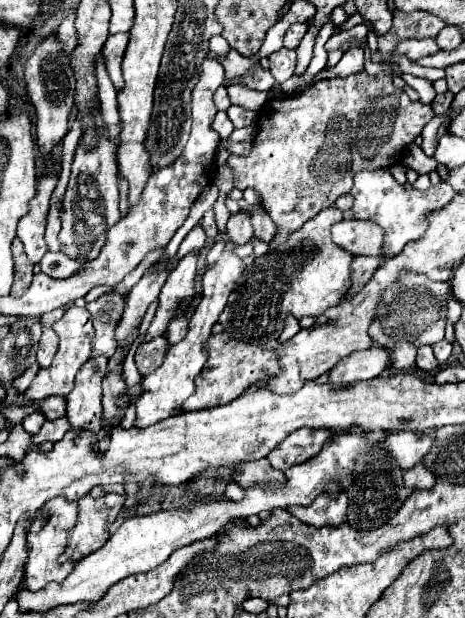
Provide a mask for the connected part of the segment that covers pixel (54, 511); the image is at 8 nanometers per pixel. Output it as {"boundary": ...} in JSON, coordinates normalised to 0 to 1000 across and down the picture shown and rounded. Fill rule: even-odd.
{"boundary":[[[118,804],[101,814],[101,824],[110,824],[110,837],[88,846],[88,843],[75,843],[75,850],[67,850],[62,862],[58,862],[58,882],[62,882],[62,901],[58,901],[58,911],[54,911],[54,930],[49,930],[49,943],[62,956],[88,956],[101,943],[118,940],[118,943],[135,943],[161,911],[127,911],[127,898],[135,895],[140,888],[140,879],[144,879],[144,856],[153,856],[153,850],[161,850],[161,814],[144,814],[135,811],[135,804]]]}

